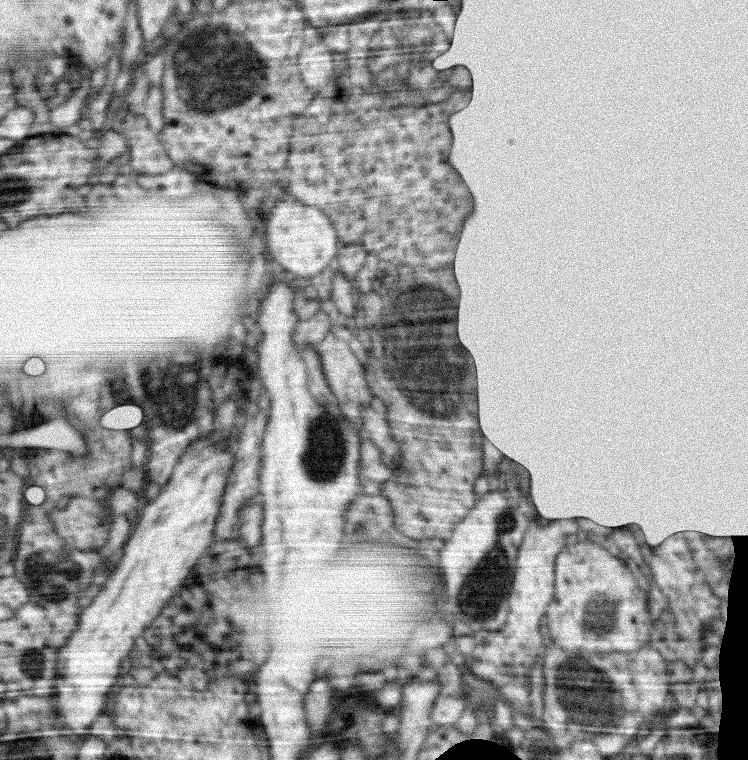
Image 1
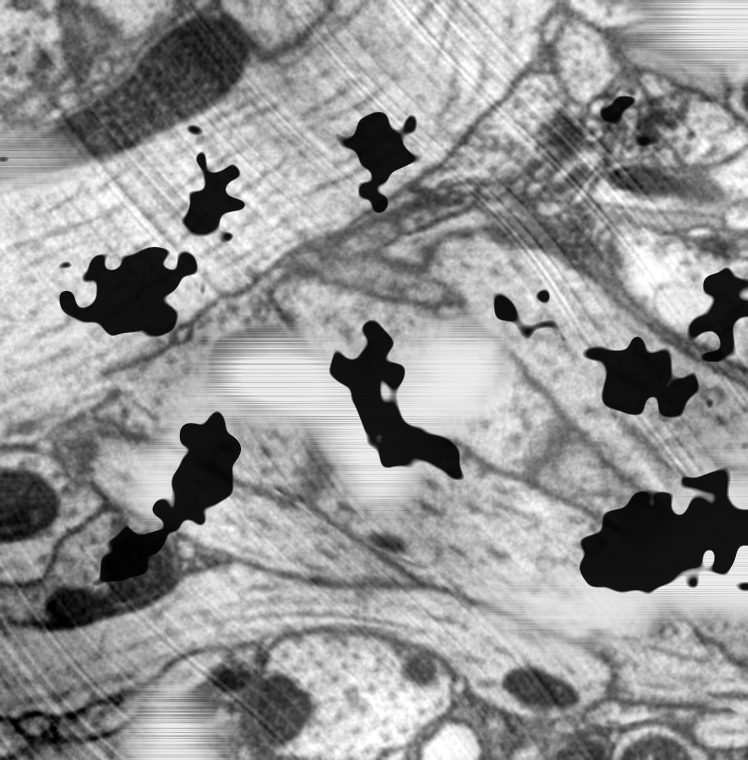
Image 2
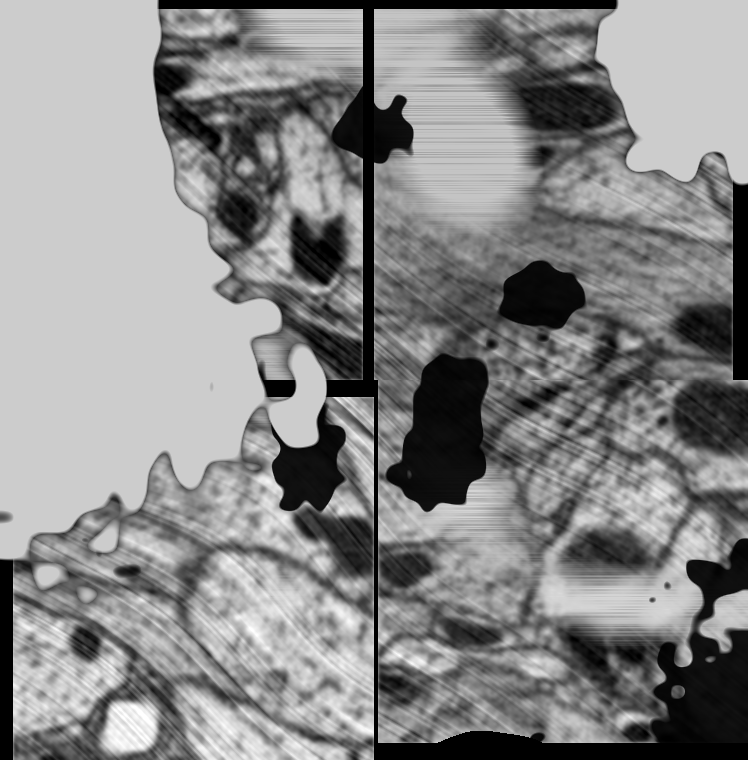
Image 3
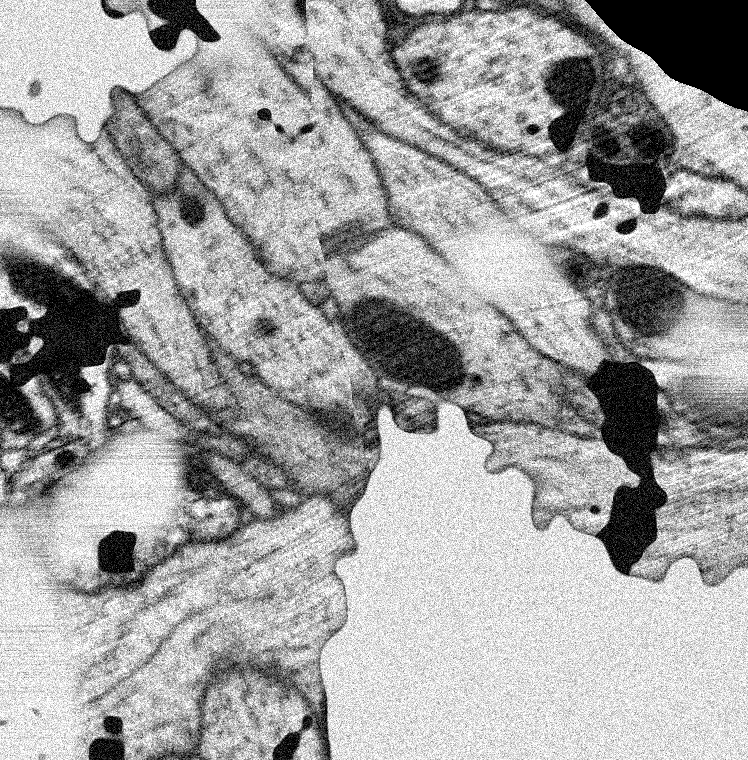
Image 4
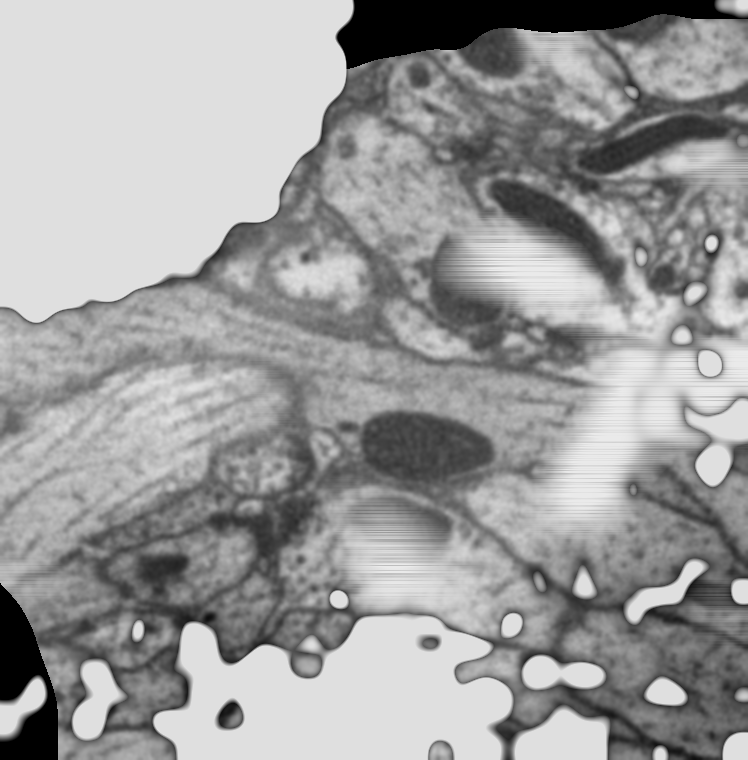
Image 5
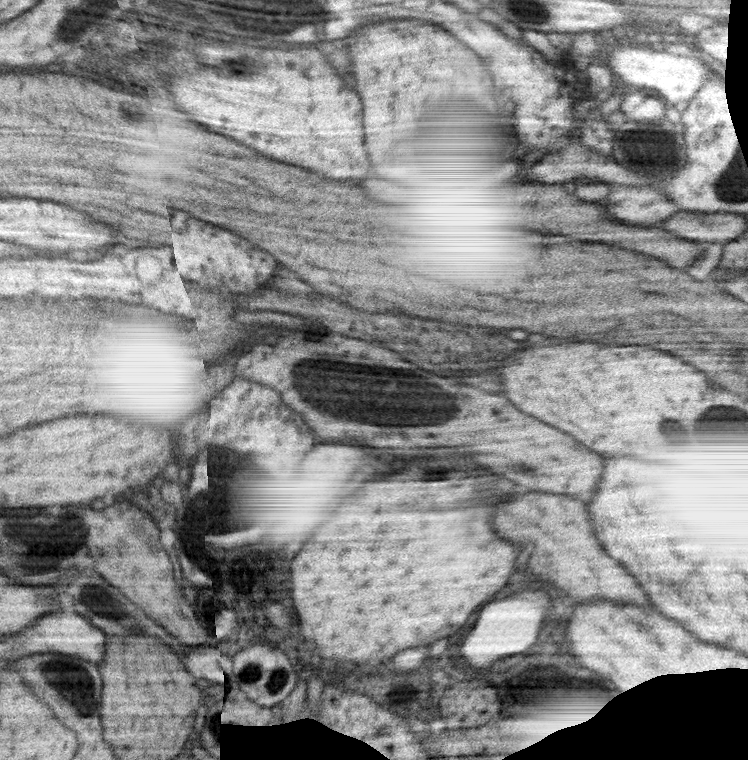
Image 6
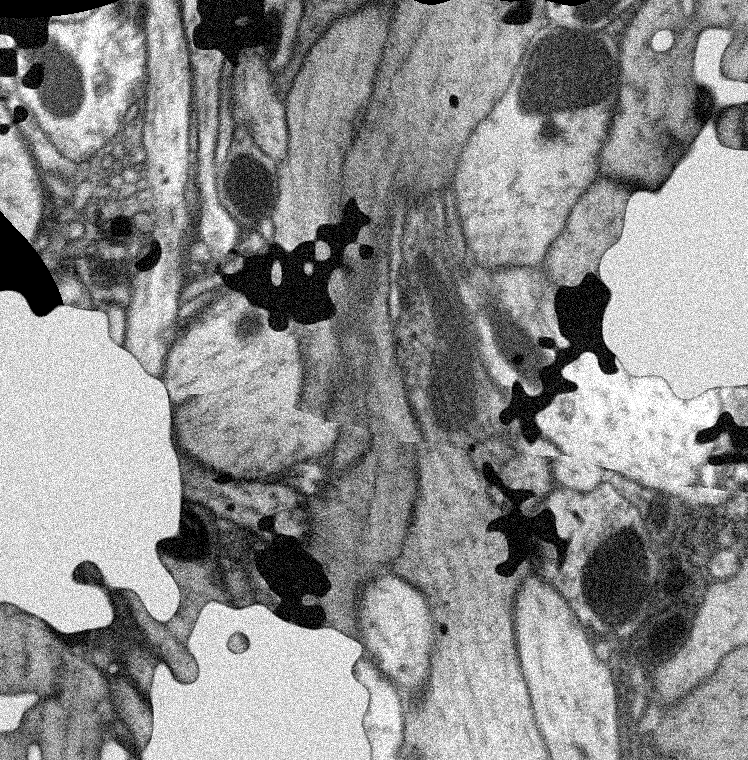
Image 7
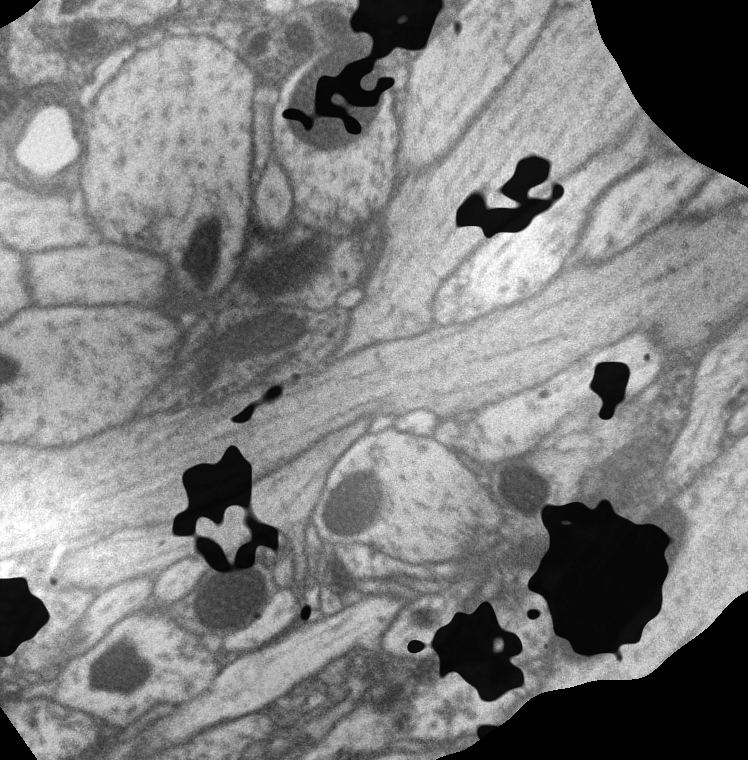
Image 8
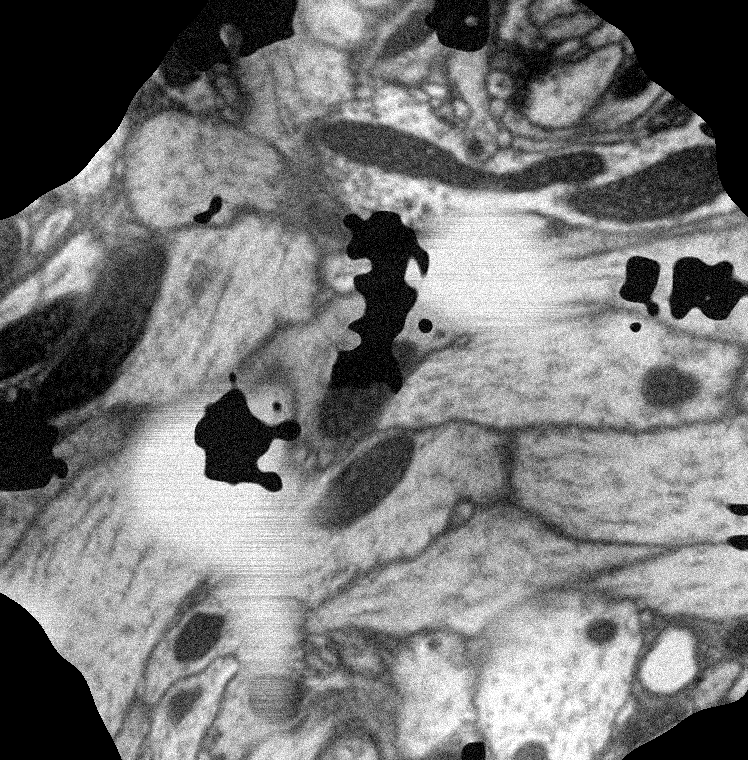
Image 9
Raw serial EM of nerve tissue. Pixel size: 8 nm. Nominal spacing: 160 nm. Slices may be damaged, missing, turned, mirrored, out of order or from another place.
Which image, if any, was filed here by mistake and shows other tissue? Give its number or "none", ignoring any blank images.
1

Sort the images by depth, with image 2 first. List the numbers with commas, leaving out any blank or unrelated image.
2, 4, 9, 5, 3, 6, 8, 7

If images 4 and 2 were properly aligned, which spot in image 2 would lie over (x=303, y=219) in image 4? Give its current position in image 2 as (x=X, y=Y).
(x=427, y=510)

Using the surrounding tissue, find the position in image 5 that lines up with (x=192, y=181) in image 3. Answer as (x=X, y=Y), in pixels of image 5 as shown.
(x=612, y=260)

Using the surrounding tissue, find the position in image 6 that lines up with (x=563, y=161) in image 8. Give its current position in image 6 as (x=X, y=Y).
(x=117, y=310)

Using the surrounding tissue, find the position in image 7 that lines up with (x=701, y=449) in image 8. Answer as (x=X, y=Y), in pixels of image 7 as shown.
(x=113, y=686)

